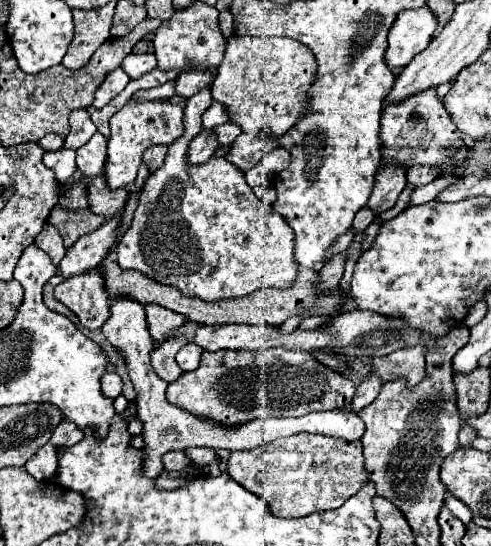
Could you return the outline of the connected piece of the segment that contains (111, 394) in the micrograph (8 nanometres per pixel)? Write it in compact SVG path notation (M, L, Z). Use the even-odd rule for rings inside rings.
M105 371L103 377L101 377L101 393L109 399L115 399L117 395L121 395L121 387L123 387L123 381L117 373L109 373Z

